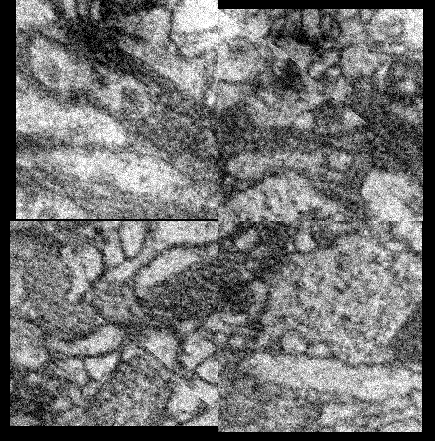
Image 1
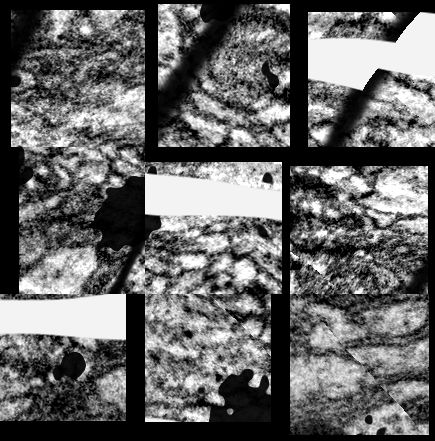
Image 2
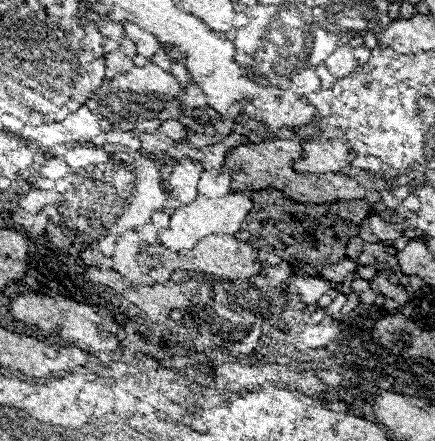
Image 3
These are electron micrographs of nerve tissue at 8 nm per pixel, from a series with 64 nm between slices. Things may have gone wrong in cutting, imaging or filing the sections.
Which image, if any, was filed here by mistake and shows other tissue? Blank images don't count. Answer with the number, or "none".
none

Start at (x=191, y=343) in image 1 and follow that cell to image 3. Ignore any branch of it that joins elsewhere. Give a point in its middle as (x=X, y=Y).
(x=185, y=180)

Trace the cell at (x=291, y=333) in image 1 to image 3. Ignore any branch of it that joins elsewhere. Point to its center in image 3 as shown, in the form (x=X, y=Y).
(x=321, y=157)

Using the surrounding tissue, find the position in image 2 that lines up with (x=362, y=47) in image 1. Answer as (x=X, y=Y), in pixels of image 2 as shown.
(x=84, y=151)

